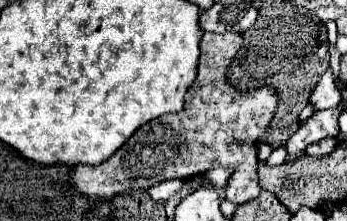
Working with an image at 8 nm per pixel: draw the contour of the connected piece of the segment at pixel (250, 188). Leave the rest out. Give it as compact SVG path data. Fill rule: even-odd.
M225 31L225 33L203 33L201 37L201 55L199 55L199 65L197 65L197 77L189 85L187 95L185 95L185 107L179 113L169 113L161 115L143 127L105 163L93 167L93 165L77 165L73 171L73 183L85 191L85 195L105 197L117 195L121 191L127 191L129 187L141 187L149 189L149 185L165 181L165 179L187 179L197 173L205 173L215 167L233 167L235 173L227 183L227 199L233 201L235 205L241 205L245 201L251 201L259 197L261 187L257 181L257 139L265 133L269 127L273 113L277 109L277 93L271 87L255 89L249 93L239 93L227 83L227 67L233 61L233 55L241 49L241 35Z

